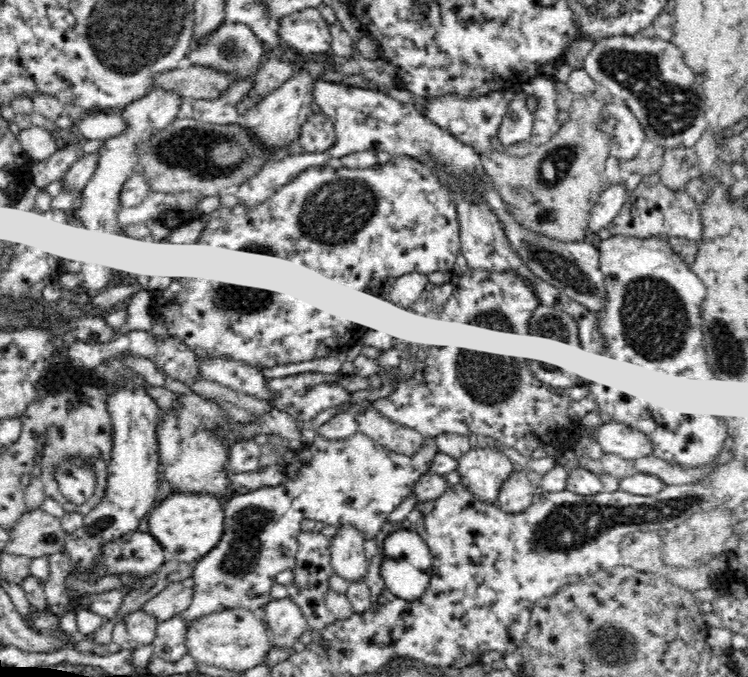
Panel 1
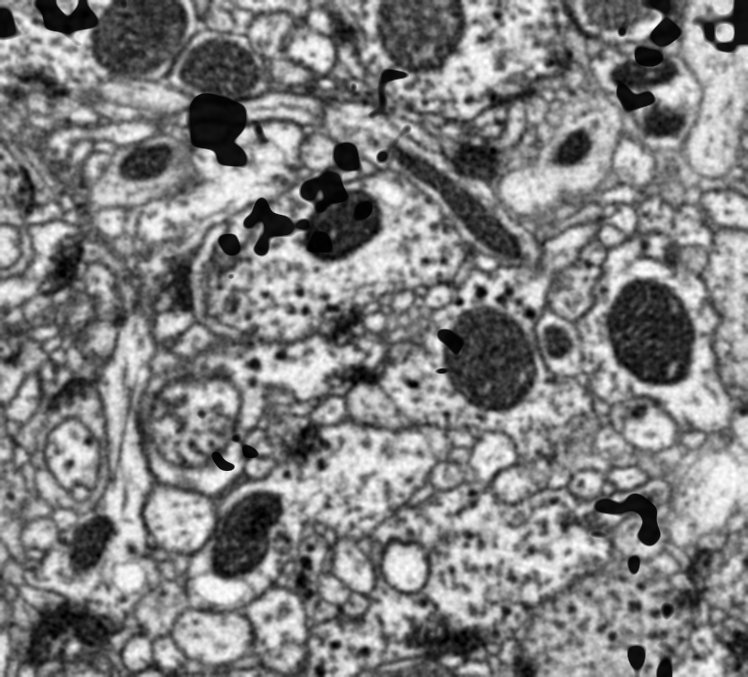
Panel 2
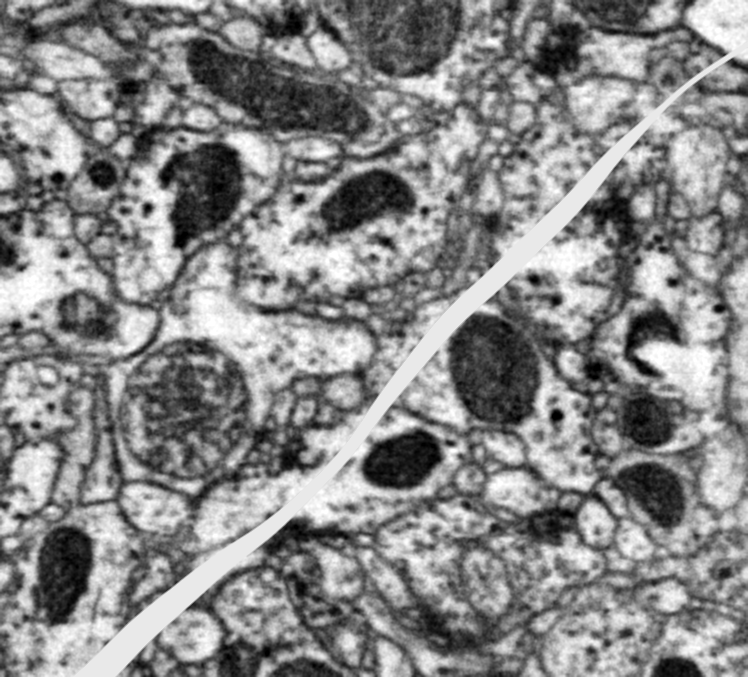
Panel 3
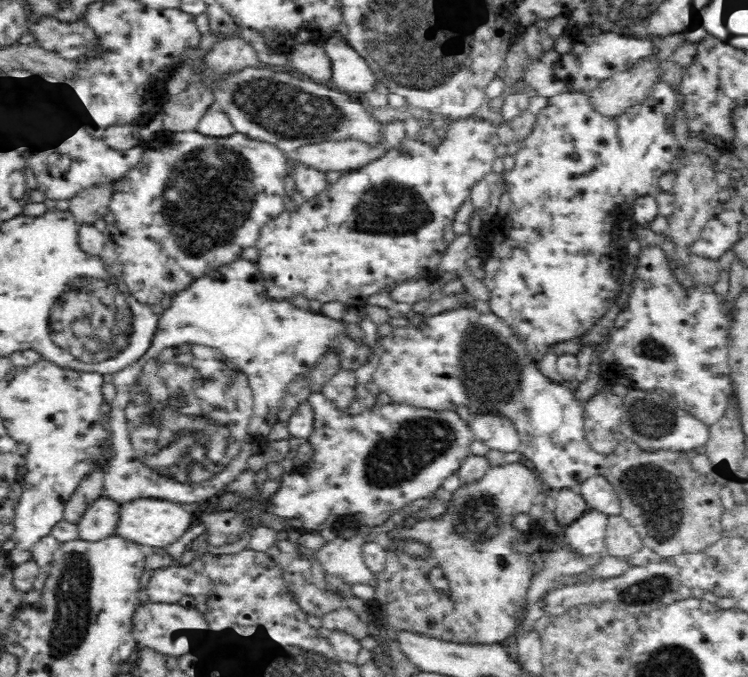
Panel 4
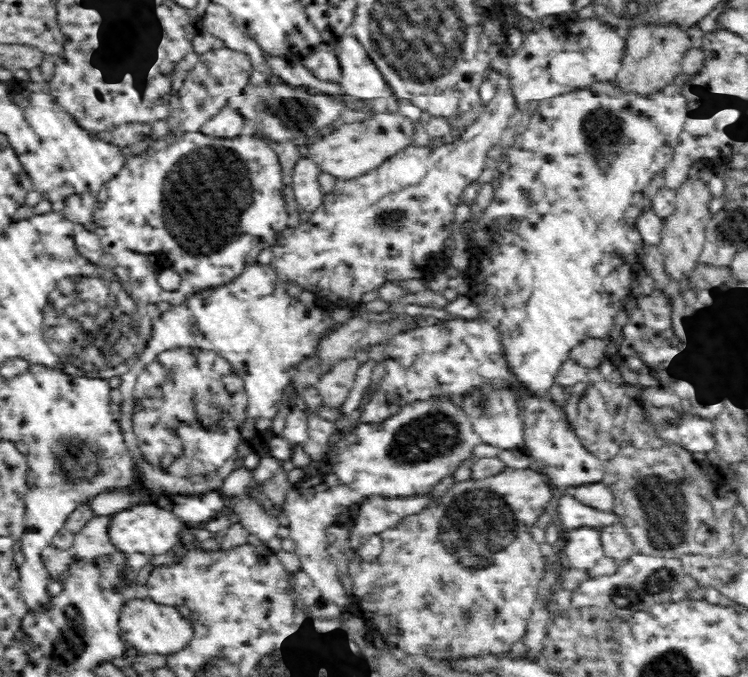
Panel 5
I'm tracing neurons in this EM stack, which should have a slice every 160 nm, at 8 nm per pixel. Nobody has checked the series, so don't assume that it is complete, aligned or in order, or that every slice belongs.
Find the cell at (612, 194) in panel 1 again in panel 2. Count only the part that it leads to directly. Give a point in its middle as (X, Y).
(479, 365)

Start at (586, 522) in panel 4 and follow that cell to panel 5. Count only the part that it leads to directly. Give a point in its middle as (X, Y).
(584, 546)

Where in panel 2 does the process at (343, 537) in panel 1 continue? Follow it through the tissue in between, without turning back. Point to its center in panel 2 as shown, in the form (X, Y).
(354, 569)

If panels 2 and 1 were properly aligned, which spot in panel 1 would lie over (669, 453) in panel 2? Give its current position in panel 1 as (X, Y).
(666, 469)

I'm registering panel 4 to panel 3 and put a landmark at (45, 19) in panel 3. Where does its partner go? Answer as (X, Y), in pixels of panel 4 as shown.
(55, 29)

